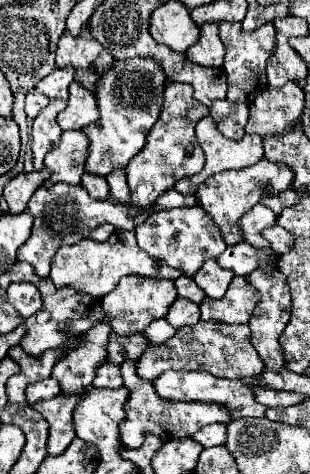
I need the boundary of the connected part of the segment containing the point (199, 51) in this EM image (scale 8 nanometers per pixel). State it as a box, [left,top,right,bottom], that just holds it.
[187,24,225,68]

